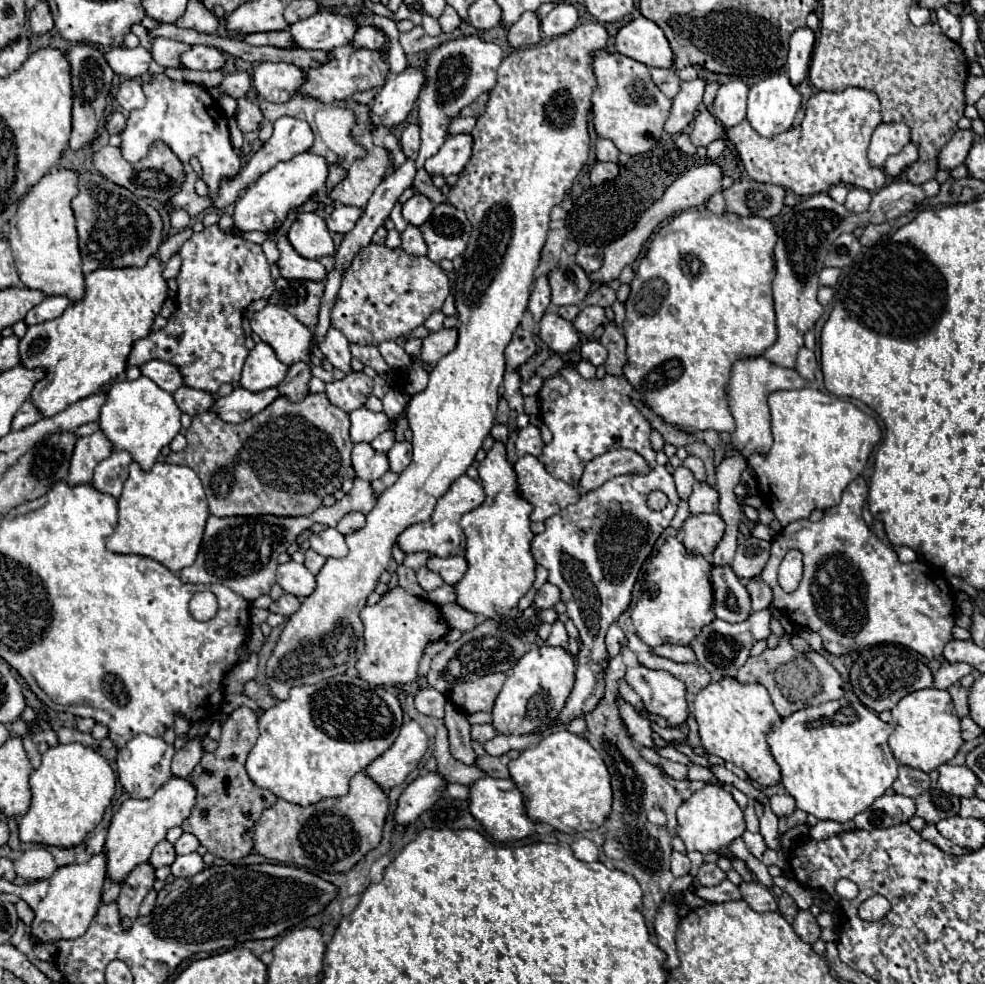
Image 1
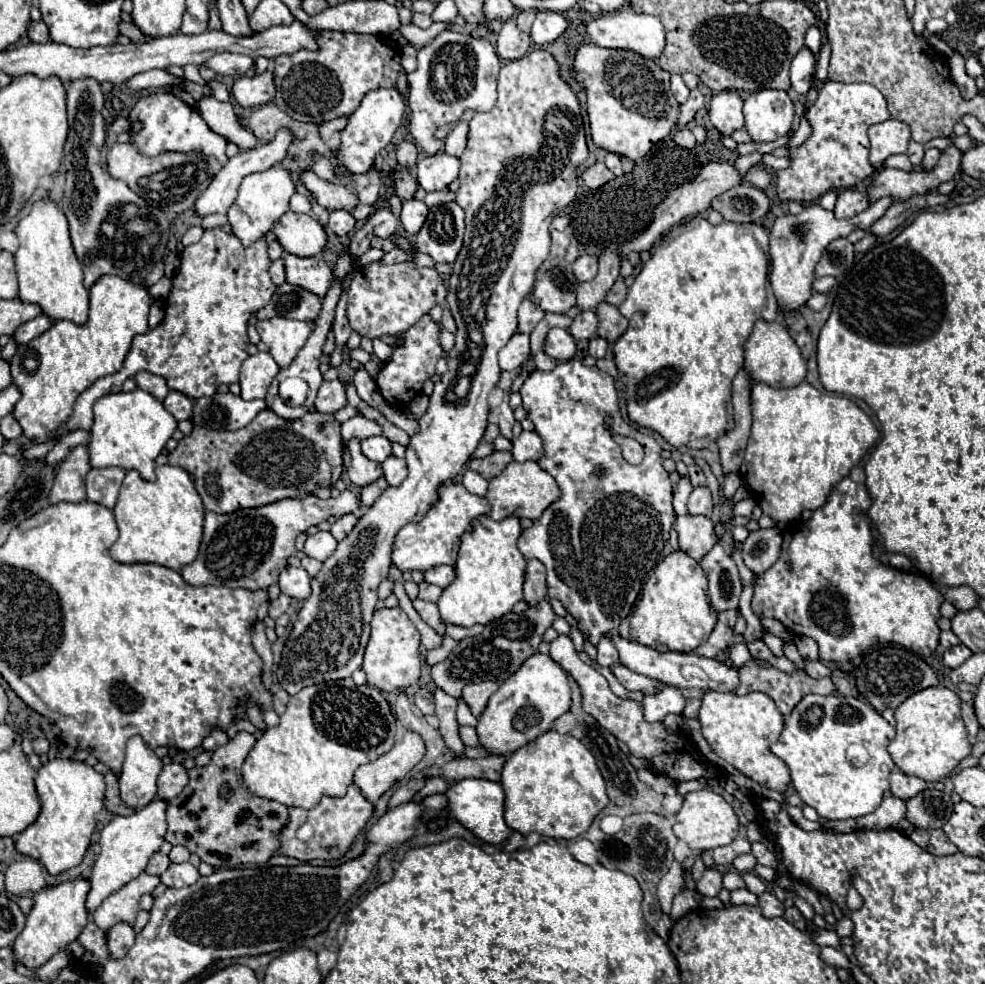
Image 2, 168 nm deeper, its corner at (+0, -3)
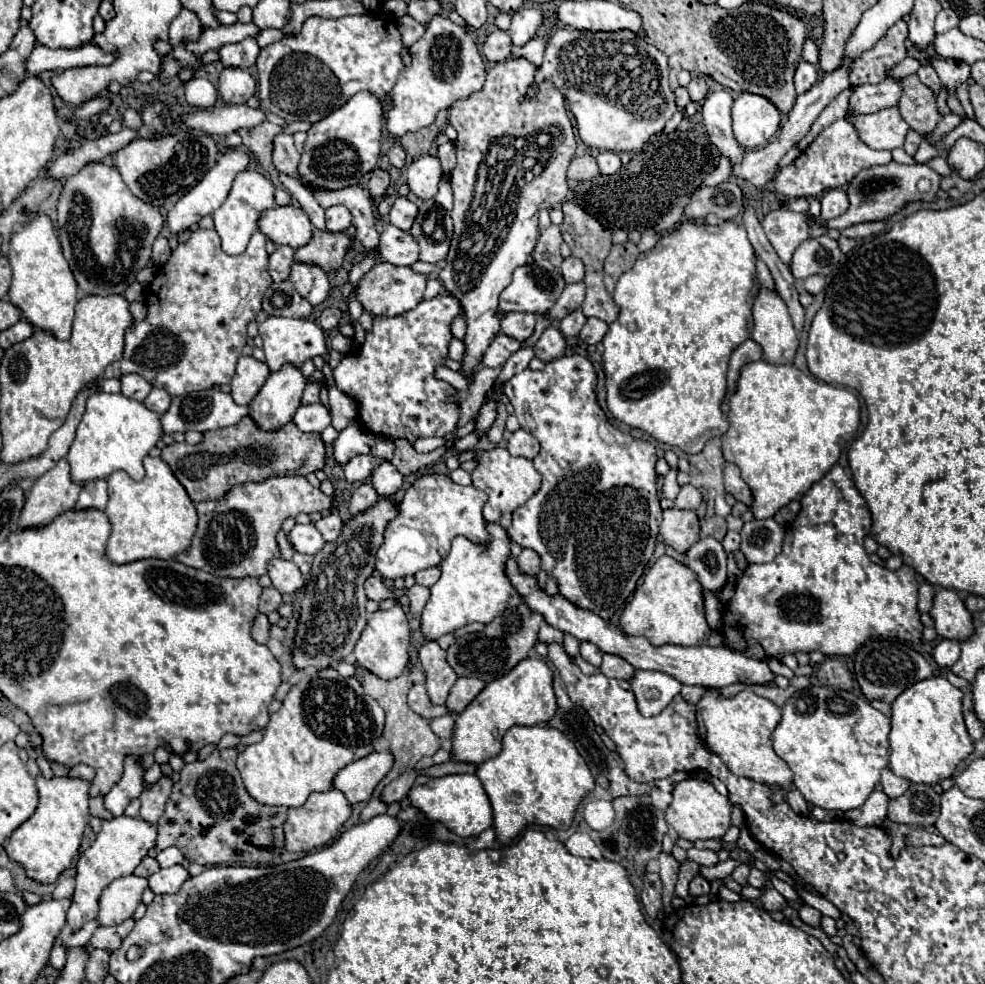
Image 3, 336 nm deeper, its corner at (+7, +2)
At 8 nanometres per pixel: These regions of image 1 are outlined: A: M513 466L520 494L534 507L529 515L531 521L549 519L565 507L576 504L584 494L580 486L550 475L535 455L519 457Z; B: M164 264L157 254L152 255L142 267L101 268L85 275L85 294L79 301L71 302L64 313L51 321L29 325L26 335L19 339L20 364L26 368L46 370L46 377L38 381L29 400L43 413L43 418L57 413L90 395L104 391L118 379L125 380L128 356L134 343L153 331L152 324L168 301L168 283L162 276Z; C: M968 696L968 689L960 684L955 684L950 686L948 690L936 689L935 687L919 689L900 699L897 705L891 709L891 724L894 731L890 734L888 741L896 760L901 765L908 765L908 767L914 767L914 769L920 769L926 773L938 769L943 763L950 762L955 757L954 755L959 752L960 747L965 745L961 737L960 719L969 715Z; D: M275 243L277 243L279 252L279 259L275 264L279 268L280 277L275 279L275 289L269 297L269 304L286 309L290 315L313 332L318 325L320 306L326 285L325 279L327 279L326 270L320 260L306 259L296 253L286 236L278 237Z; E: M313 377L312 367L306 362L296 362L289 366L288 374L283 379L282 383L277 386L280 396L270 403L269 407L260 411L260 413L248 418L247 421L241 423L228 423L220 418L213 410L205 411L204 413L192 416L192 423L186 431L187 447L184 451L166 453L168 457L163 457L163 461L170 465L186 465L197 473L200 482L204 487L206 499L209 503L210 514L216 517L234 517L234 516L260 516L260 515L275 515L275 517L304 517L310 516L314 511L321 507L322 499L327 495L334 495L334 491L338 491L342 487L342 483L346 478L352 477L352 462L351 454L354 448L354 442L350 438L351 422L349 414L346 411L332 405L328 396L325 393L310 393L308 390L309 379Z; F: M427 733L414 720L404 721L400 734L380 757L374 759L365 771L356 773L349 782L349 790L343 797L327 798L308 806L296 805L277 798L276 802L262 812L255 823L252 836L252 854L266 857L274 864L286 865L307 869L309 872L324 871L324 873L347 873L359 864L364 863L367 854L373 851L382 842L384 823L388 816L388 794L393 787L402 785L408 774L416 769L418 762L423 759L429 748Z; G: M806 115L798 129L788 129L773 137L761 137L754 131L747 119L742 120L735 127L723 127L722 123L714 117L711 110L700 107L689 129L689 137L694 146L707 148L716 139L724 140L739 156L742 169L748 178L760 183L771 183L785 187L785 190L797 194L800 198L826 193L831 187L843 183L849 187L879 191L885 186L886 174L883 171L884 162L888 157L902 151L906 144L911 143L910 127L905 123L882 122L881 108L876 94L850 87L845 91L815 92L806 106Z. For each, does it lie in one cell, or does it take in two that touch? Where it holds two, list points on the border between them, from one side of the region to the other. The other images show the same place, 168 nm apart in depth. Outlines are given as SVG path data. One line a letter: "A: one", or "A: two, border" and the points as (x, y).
A: one
B: one
C: two, border (948, 690), (947, 692), (950, 695), (955, 713), (960, 718)
D: two, border (280, 276), (285, 278), (324, 280)
E: two, border (308, 391), (297, 401), (280, 396)
F: two, border (364, 772), (375, 781), (386, 792)
G: two, border (883, 122), (880, 122), (871, 133), (866, 152), (867, 160), (873, 166), (882, 168)

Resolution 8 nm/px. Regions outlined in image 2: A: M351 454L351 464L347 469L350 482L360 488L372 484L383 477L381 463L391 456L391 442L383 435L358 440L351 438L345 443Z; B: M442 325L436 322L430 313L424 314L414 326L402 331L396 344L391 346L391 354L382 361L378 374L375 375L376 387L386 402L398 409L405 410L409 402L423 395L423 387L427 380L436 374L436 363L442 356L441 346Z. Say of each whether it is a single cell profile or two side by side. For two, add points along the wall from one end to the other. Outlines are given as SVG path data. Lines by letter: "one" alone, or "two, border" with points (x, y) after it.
A: two, border (360, 440), (358, 443), (360, 450), (368, 458), (380, 463)
B: one

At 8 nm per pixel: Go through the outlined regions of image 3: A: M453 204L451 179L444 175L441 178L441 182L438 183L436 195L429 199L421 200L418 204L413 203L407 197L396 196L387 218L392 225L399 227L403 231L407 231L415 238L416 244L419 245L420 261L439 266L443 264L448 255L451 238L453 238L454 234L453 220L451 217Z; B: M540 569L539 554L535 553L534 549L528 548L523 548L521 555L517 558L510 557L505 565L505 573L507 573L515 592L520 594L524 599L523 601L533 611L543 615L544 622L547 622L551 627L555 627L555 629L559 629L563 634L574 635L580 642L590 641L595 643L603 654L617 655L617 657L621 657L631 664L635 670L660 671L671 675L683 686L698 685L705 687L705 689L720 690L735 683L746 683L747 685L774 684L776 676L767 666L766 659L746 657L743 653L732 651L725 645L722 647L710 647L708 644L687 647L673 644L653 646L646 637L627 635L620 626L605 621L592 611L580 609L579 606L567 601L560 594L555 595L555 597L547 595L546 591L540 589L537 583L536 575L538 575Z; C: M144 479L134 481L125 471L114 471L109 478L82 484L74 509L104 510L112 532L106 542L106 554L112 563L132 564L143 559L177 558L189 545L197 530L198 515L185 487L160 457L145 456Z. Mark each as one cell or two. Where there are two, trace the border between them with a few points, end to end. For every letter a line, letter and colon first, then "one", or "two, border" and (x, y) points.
A: two, border (418, 204), (414, 220), (407, 231)
B: two, border (514, 558), (518, 569), (522, 573), (535, 577)
C: two, border (108, 478), (106, 480), (107, 501), (105, 509)

